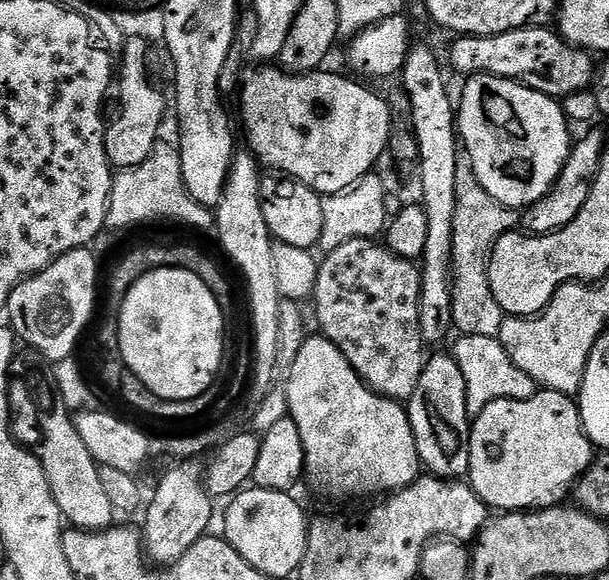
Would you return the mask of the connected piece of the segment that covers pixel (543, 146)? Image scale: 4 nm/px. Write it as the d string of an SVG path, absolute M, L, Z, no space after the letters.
M473 76L464 84L467 85L463 88L463 97L457 100L457 131L462 147L471 159L471 168L477 181L498 202L518 210L545 198L545 194L549 194L557 182L573 143L562 103L556 97L541 94L515 80L496 76Z

